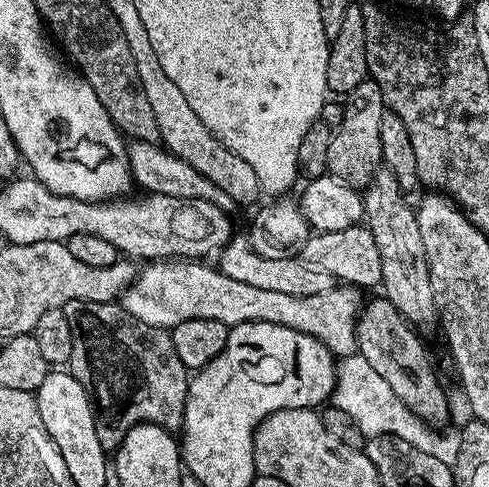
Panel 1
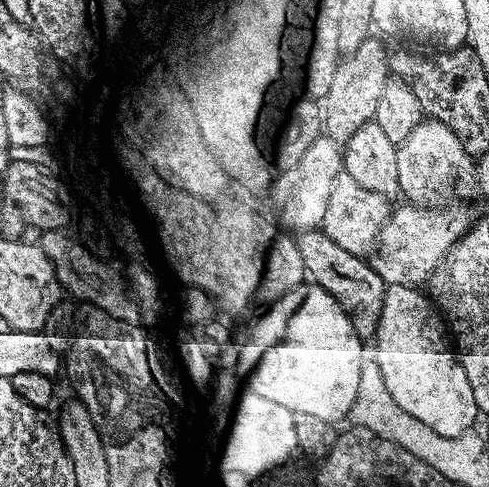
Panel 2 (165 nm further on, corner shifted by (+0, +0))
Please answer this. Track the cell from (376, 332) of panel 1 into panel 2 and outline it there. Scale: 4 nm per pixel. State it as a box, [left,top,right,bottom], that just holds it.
[296,232,386,338]

